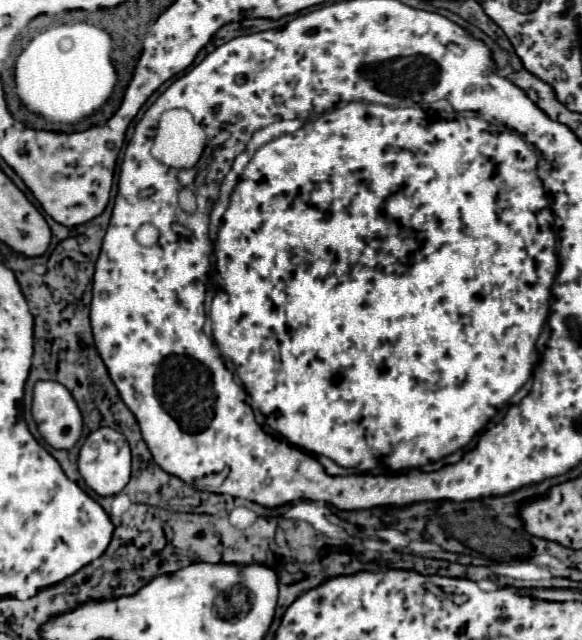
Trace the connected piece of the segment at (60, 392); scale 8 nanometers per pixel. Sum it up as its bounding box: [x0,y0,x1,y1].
[32,382,82,450]

